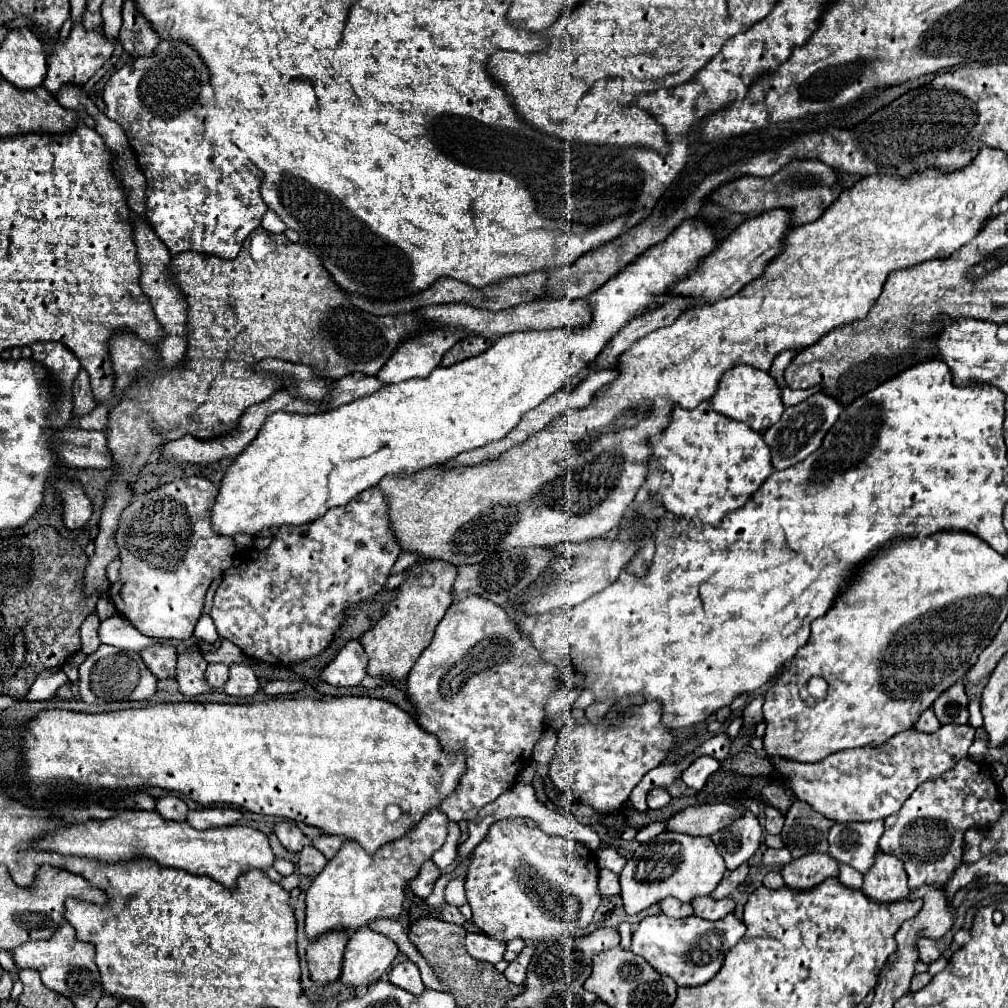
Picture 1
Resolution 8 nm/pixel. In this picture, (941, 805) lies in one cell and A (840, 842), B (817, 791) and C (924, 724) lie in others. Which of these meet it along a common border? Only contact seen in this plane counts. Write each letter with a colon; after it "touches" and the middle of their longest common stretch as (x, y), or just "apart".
A: touches (881, 835)
B: touches (920, 784)
C: apart

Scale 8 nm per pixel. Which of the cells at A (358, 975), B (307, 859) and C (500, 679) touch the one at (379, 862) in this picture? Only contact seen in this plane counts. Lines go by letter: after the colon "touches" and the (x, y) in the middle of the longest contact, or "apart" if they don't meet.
A: touches (358, 928)
B: touches (323, 869)
C: touches (443, 812)

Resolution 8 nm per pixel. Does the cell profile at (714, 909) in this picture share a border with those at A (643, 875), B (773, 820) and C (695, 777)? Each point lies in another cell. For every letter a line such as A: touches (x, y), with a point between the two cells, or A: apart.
A: touches (699, 896)
B: apart
C: apart

